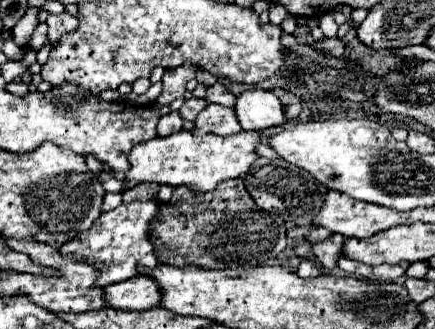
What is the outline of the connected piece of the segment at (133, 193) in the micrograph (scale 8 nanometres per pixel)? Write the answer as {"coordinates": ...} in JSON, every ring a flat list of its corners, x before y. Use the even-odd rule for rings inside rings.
{"coordinates":[[140,183,138,187,128,189,126,193,122,193,122,197,124,197,124,203,132,203,132,201,136,201,136,199,140,199,140,201,154,199,154,201,158,201,158,189,160,189,160,185]]}

